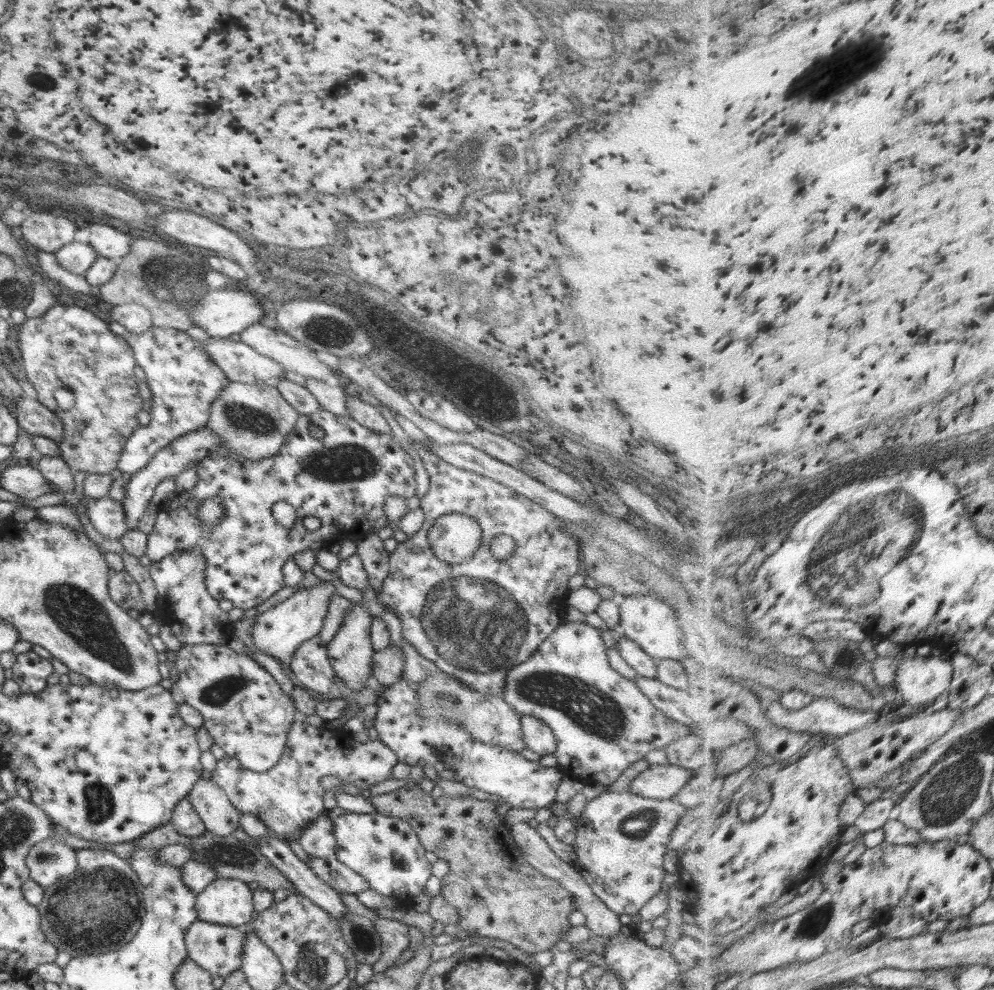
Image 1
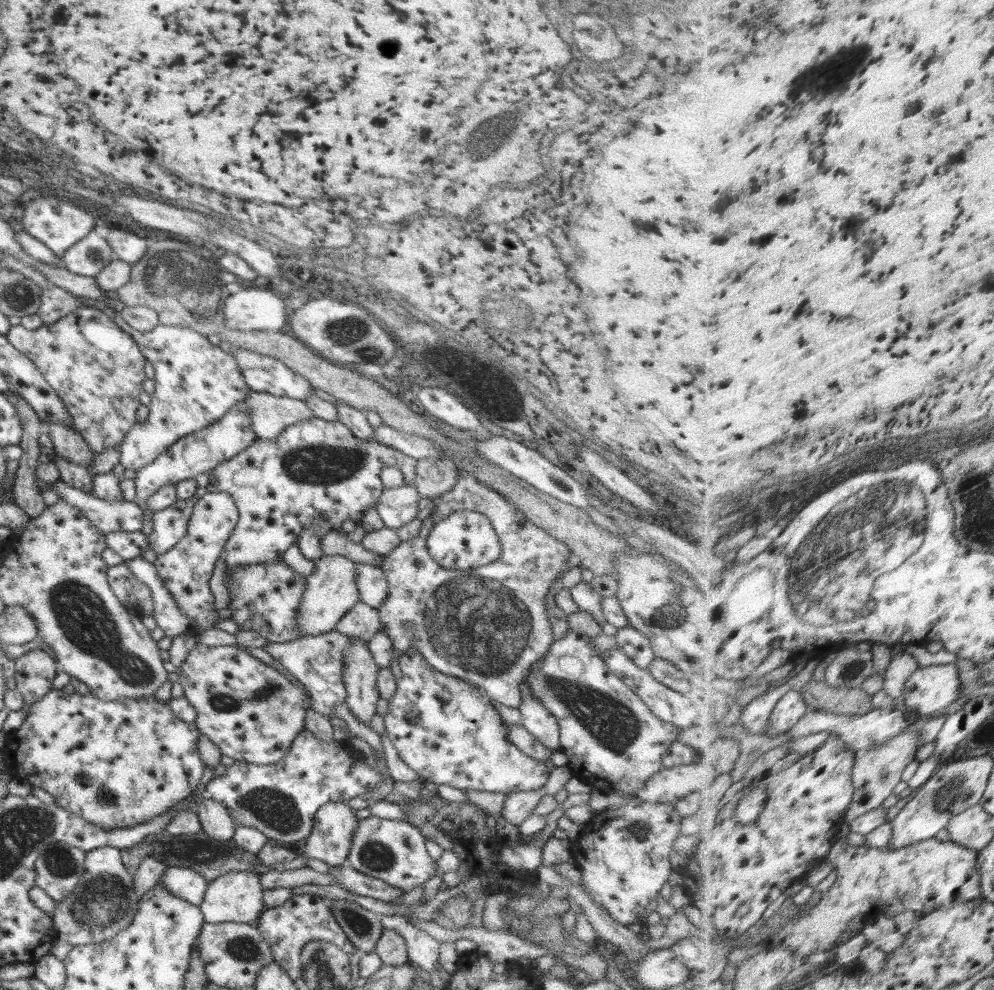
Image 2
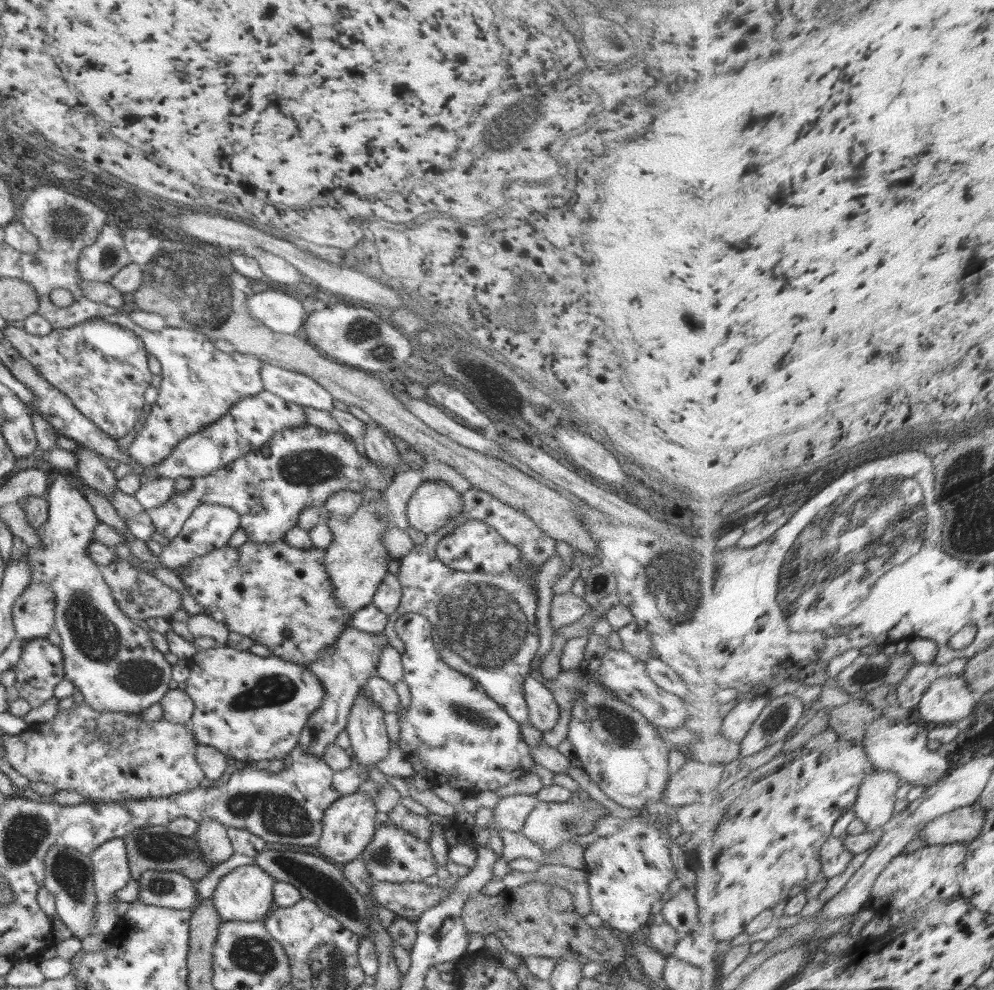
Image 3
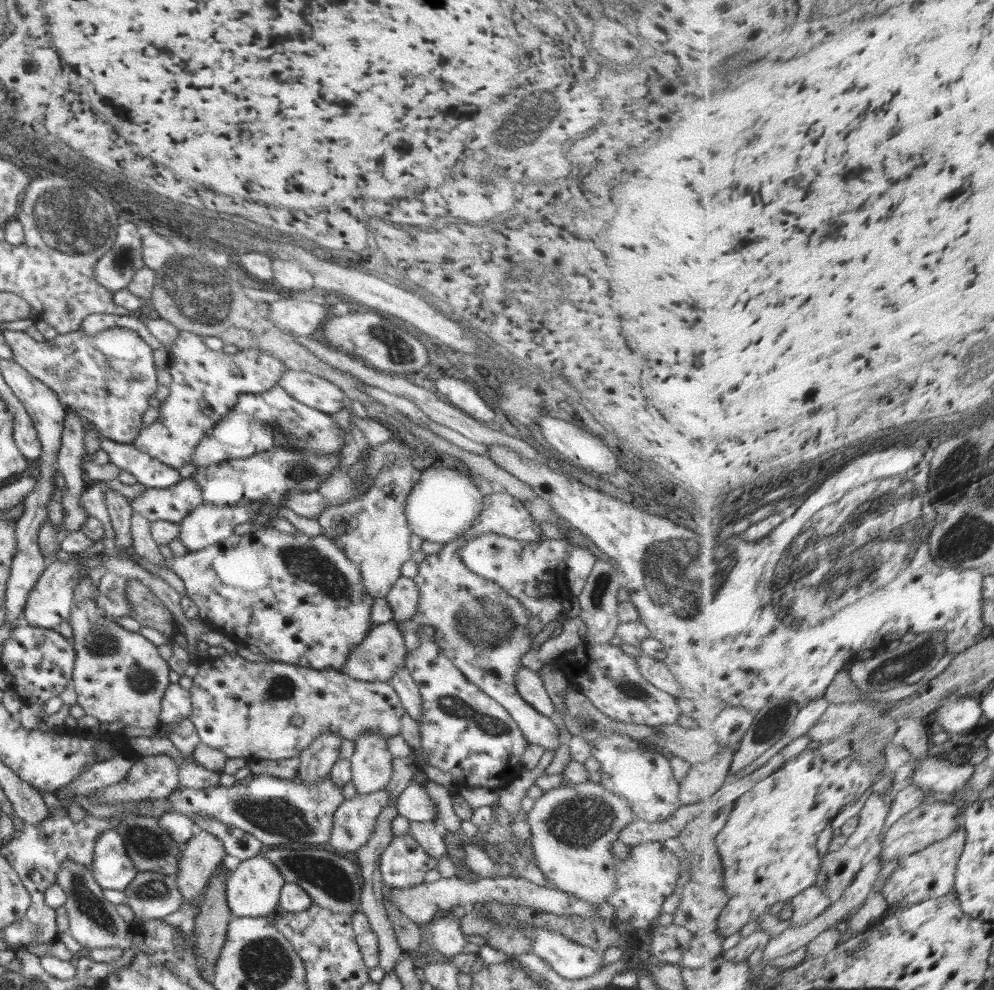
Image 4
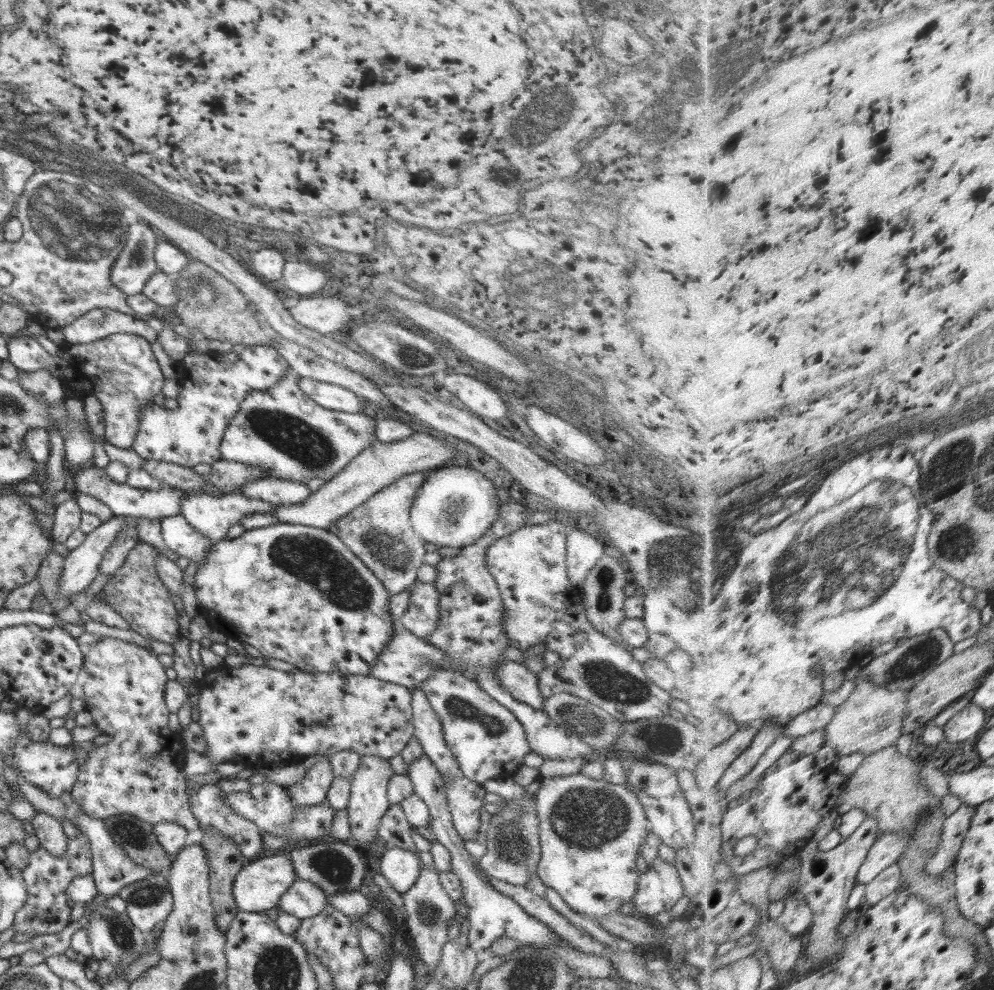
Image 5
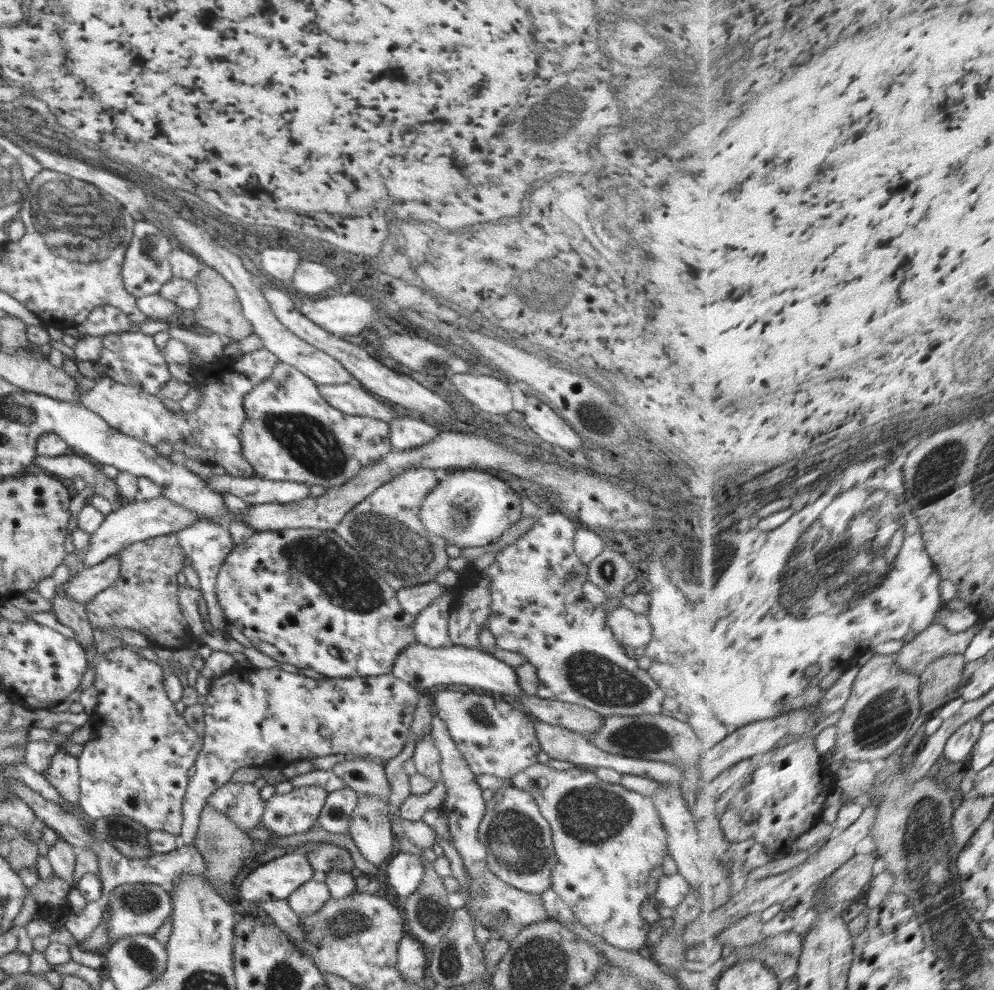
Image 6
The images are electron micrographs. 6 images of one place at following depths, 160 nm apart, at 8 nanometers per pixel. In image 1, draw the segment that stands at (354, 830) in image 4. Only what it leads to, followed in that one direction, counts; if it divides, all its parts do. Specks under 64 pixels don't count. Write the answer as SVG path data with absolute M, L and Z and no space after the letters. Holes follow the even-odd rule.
M328 812L320 813L302 832L298 839L301 848L309 855L318 858L334 857L334 846L336 838L332 834L333 821Z

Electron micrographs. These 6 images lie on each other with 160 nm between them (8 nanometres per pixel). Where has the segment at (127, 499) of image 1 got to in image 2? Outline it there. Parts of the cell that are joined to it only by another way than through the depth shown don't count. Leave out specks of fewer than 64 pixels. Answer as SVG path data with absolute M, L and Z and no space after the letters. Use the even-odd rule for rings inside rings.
M237 402L224 416L203 427L195 433L190 433L178 439L172 446L169 446L151 465L143 466L134 478L136 489L136 504L144 508L149 496L156 490L166 485L175 485L186 479L194 479L198 474L208 472L216 468L221 462L235 457L240 451L247 449L256 438L251 426L251 418L245 409L244 403Z

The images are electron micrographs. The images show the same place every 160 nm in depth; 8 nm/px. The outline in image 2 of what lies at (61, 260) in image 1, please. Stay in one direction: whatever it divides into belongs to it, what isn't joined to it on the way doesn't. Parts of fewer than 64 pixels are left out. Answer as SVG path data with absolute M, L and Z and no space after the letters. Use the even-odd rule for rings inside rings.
M93 230L64 253L63 264L73 274L96 277L115 259L108 242Z

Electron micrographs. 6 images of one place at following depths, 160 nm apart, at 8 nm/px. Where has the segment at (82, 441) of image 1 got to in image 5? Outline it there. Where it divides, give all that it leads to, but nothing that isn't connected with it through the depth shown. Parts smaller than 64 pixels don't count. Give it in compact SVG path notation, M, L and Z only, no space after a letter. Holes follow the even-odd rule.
M21 333L14 337L8 337L9 348L8 361L16 368L26 372L36 370L48 370L60 379L62 386L75 394L75 398L95 396L102 405L104 411L105 441L118 448L130 448L133 445L136 433L139 429L139 416L143 406L150 404L156 394L165 392L167 381L159 368L158 362L150 348L151 342L137 334L118 333L106 338L89 342L88 344L70 344L64 342L60 345L62 356L48 354L37 339L28 333Z

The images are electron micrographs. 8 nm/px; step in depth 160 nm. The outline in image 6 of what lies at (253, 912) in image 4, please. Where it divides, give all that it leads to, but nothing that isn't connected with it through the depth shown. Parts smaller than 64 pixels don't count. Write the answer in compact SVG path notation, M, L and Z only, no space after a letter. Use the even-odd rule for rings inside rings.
M286 854L256 864L242 882L237 897L259 904L270 899L284 900L301 884L317 877L304 854Z

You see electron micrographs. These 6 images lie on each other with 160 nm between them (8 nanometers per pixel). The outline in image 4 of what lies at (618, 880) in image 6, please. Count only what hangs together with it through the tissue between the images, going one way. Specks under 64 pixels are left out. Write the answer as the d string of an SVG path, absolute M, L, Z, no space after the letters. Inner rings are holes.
M565 782L542 793L527 812L532 850L537 867L552 887L573 894L591 905L604 902L614 892L616 875L610 845L634 818L632 809L600 783Z

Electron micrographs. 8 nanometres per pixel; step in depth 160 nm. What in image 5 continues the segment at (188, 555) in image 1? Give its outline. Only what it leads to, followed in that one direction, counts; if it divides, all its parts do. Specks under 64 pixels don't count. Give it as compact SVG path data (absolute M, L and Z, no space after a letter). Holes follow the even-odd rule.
M188 493L182 499L181 515L192 525L196 532L200 532L204 538L213 543L226 538L230 526L238 524L240 519L254 513L270 513L275 511L275 505L264 502L262 499L248 498L245 494L214 494L206 495L204 493Z

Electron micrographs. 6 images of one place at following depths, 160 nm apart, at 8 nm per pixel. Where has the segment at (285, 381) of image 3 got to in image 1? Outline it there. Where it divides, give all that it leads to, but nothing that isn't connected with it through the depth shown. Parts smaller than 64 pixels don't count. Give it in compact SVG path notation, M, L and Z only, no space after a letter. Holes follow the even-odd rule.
M211 337L200 344L229 381L276 387L278 381L284 378L285 370L281 364L256 352L237 337Z

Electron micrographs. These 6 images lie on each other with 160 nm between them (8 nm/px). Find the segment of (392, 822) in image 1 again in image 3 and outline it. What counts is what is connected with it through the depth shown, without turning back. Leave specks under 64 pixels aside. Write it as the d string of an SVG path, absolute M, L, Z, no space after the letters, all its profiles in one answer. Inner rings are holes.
M391 822L377 823L374 837L360 857L366 863L370 876L376 881L422 882L428 876L436 874L437 869L437 863L432 856L429 844Z

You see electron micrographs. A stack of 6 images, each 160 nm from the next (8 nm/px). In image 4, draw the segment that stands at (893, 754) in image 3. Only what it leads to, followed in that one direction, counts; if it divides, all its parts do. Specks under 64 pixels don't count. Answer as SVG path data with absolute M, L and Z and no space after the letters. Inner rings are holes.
M927 756L921 762L915 762L916 770L912 782L920 788L948 794L957 794L966 789L972 781L976 767L972 765L957 766L950 760Z

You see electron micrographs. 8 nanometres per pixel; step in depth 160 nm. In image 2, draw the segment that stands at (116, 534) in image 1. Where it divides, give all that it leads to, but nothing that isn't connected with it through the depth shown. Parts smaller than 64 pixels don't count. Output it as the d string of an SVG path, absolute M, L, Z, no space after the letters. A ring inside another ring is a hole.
M58 478L55 482L41 484L41 489L54 490L58 499L76 506L92 524L101 530L102 534L109 532L136 532L142 529L143 510L131 501L108 503L88 494L83 490L68 486Z

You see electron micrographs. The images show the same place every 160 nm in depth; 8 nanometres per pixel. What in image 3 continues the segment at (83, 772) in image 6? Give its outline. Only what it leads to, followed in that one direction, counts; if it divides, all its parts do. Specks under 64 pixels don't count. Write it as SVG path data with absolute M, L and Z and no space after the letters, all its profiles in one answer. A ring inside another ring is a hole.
M59 473L58 475L59 479L52 482L52 485L47 488L45 495L48 502L48 520L40 528L35 529L35 533L41 540L41 547L28 547L28 552L26 554L27 563L31 570L31 582L29 582L29 584L46 583L49 586L49 589L53 590L53 601L55 602L55 625L53 628L61 638L60 648L64 659L65 679L69 680L82 693L82 695L84 695L84 703L98 712L112 711L126 715L138 715L152 705L158 703L159 700L162 700L167 694L169 690L168 684L170 680L172 680L171 664L165 659L165 654L154 647L150 635L140 627L139 622L132 621L120 610L120 607L112 596L110 587L106 584L102 573L99 571L100 566L87 555L87 546L91 545L91 542L93 541L93 530L99 523L99 520L94 514L92 506L86 502L83 492L80 489L75 488L71 481L68 481L66 473Z

